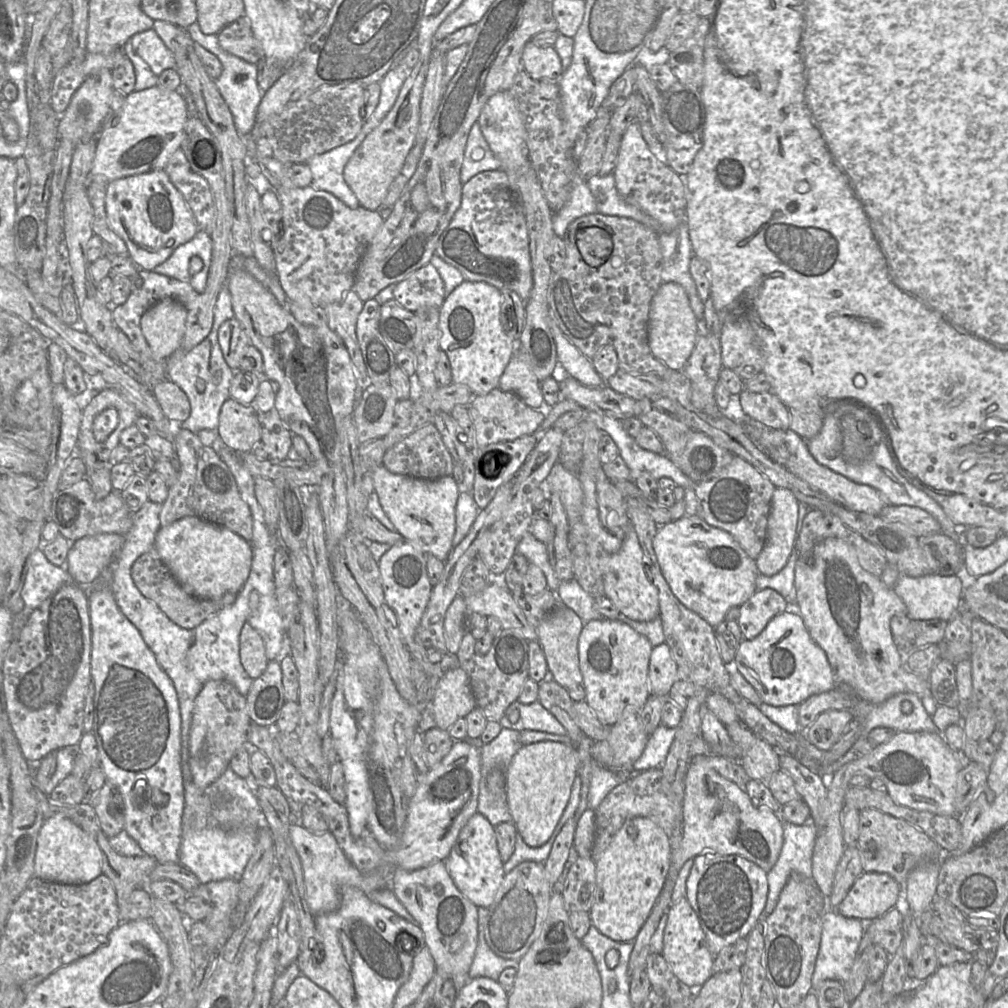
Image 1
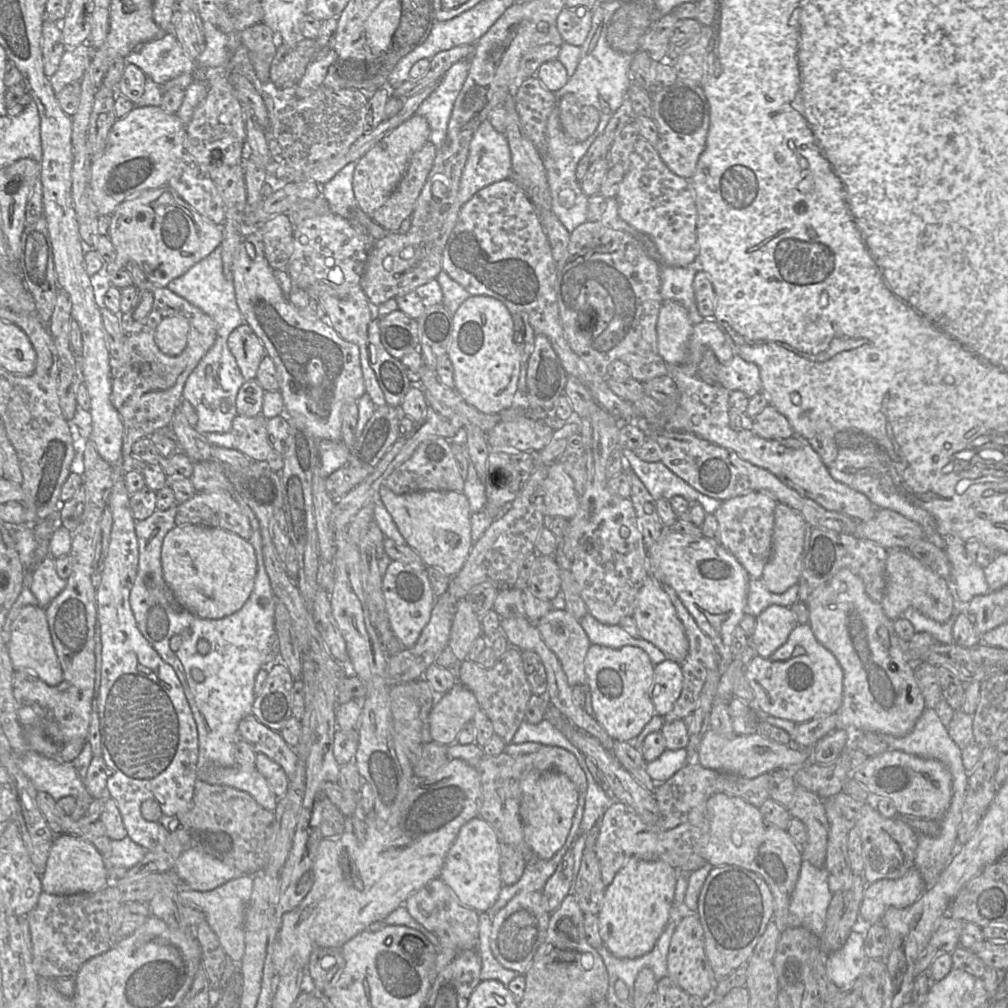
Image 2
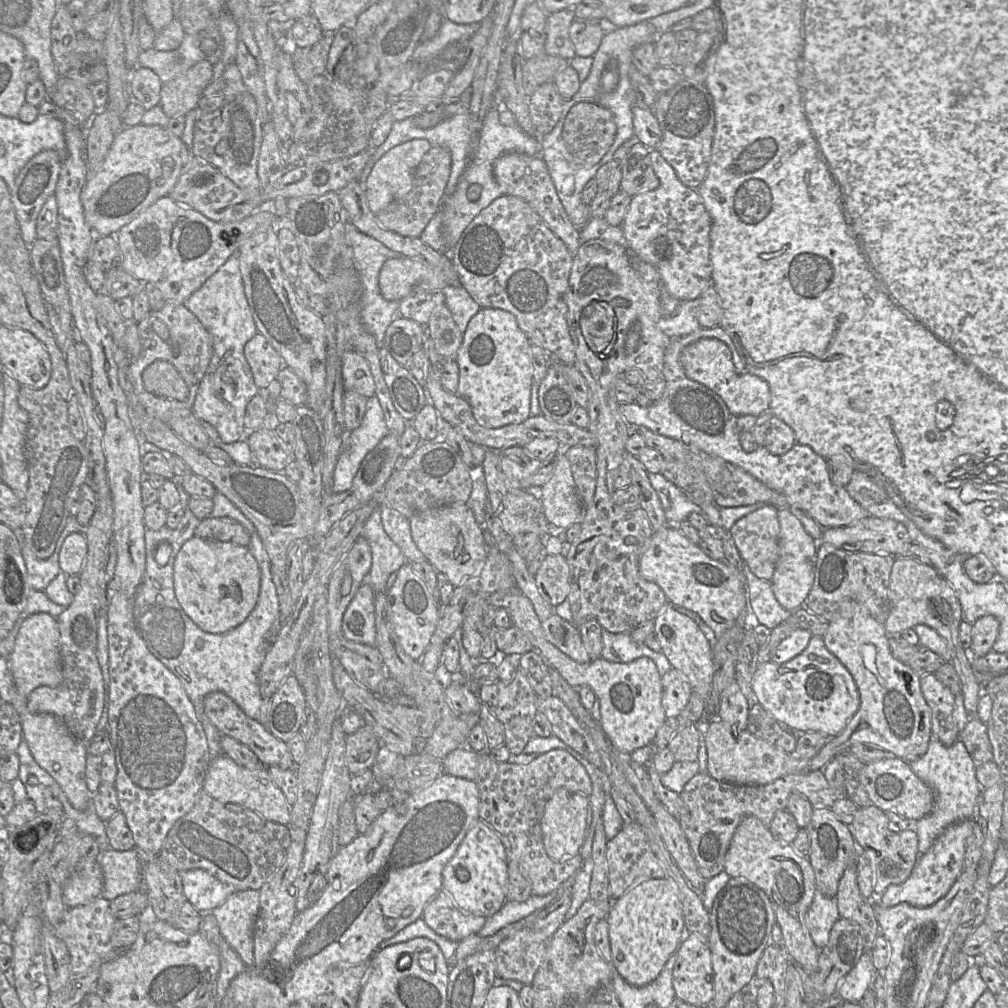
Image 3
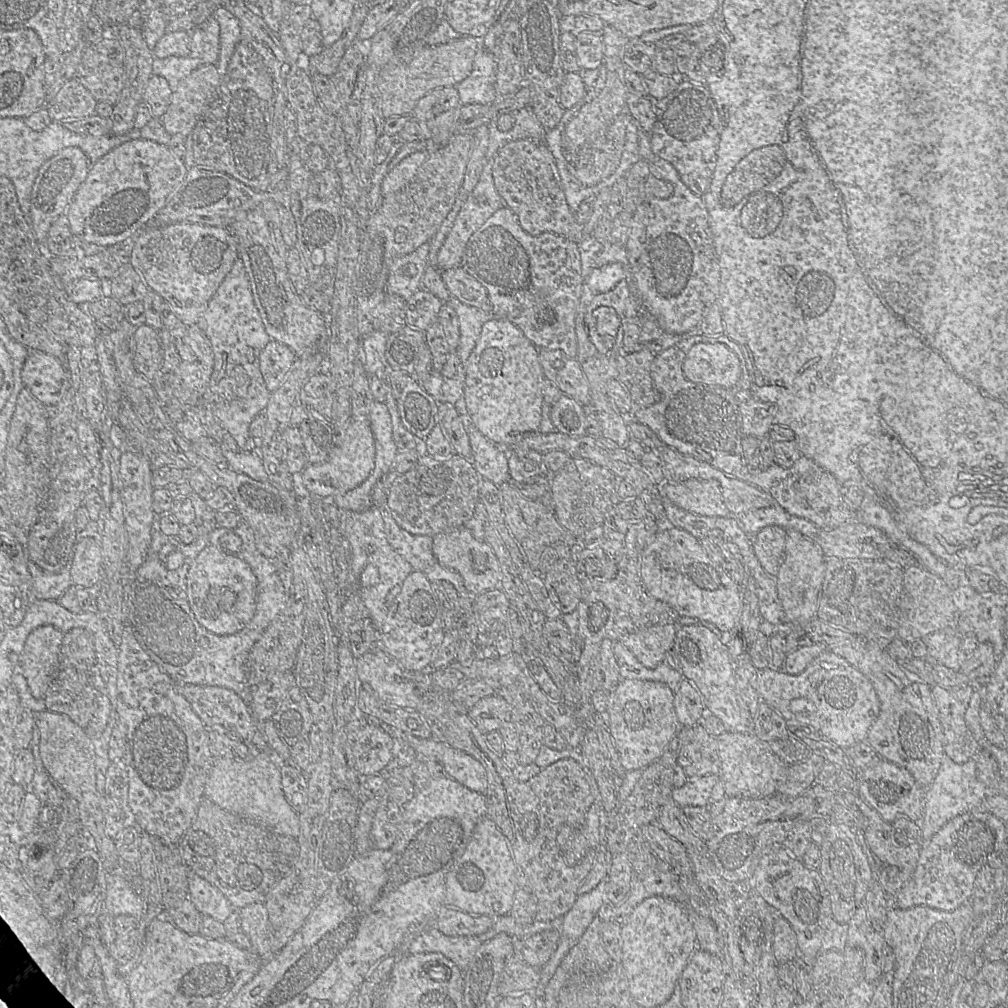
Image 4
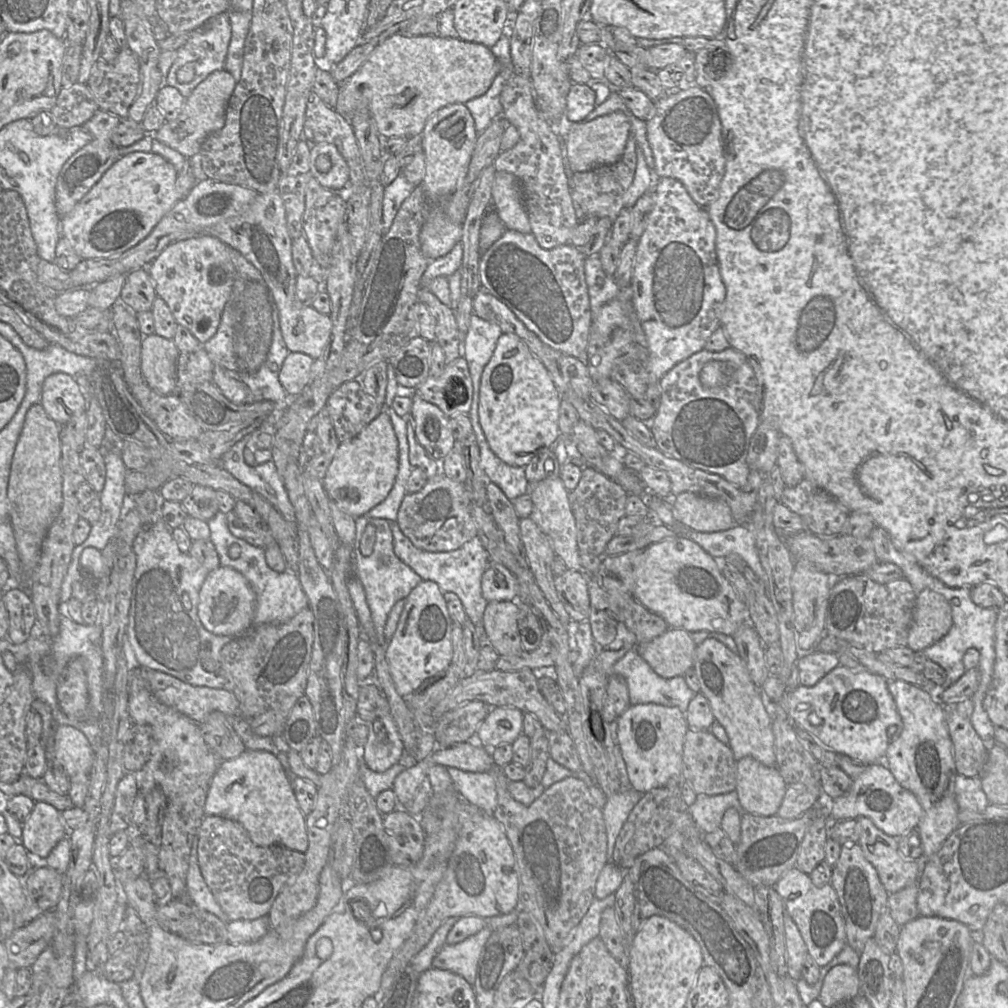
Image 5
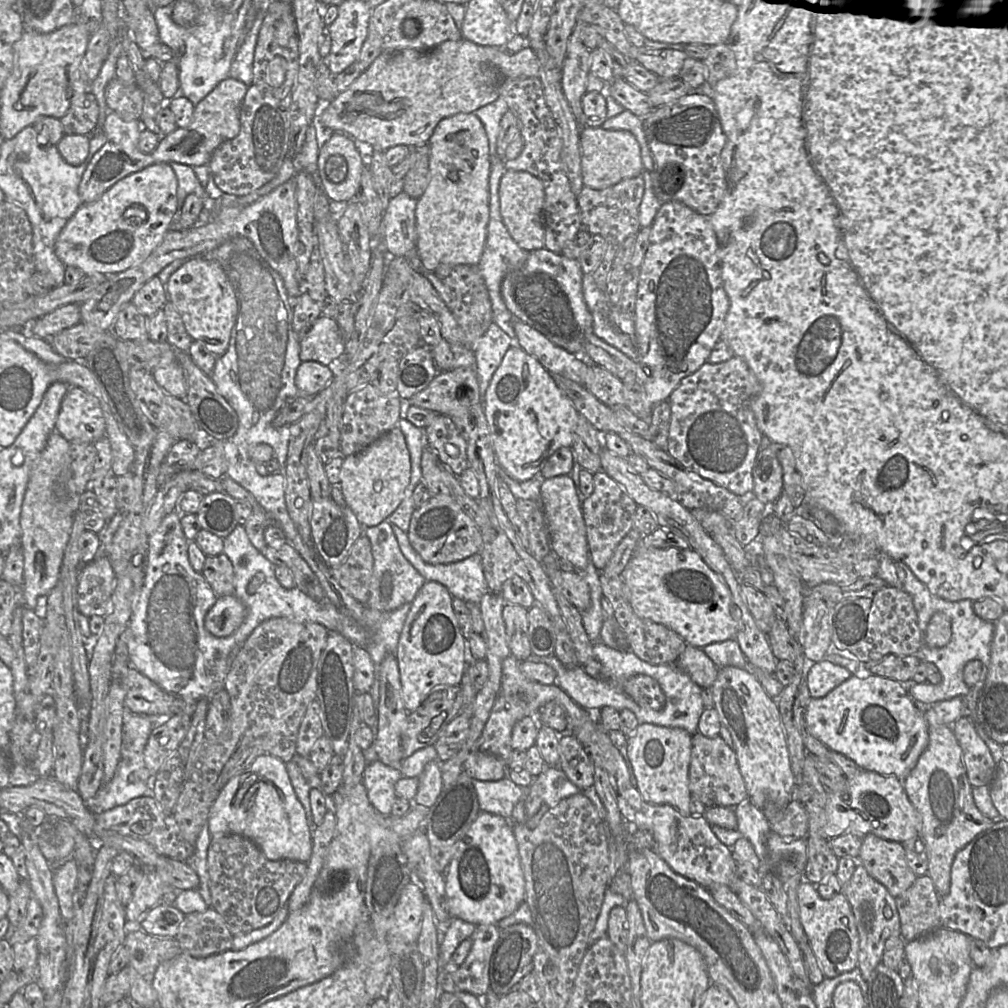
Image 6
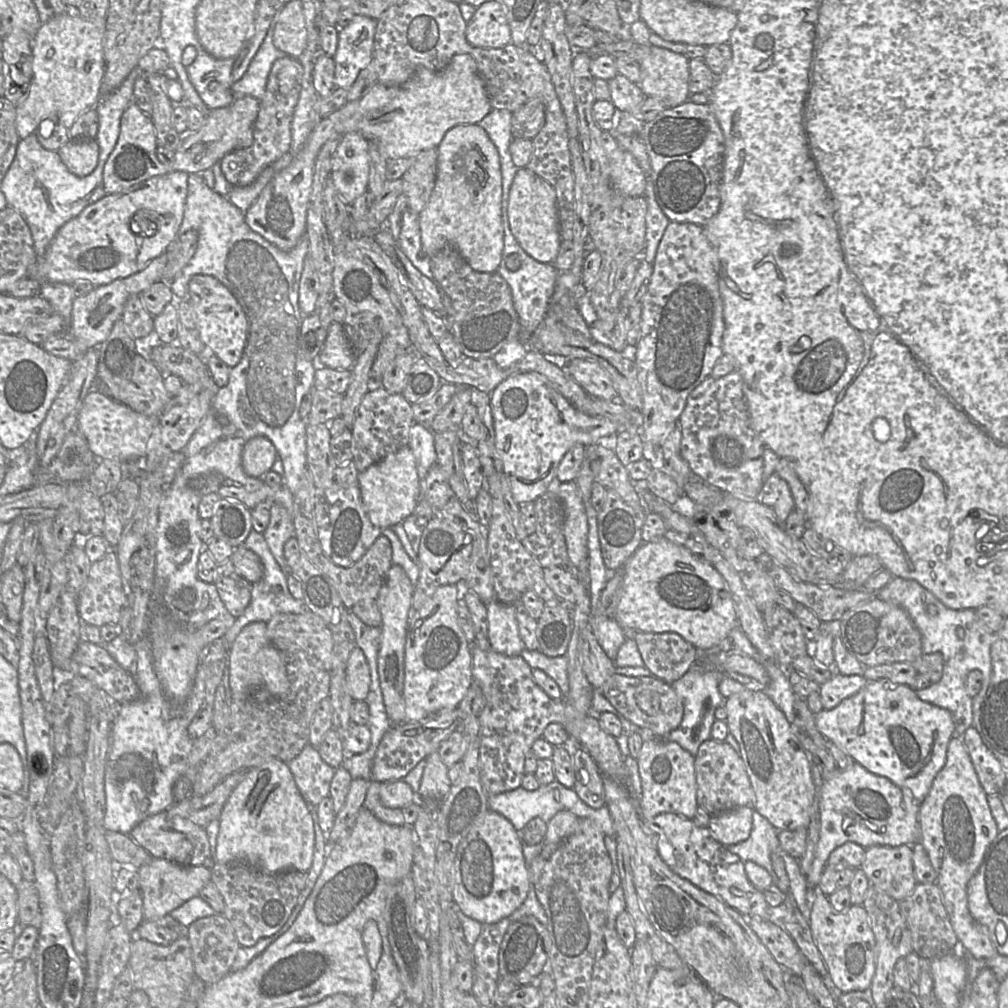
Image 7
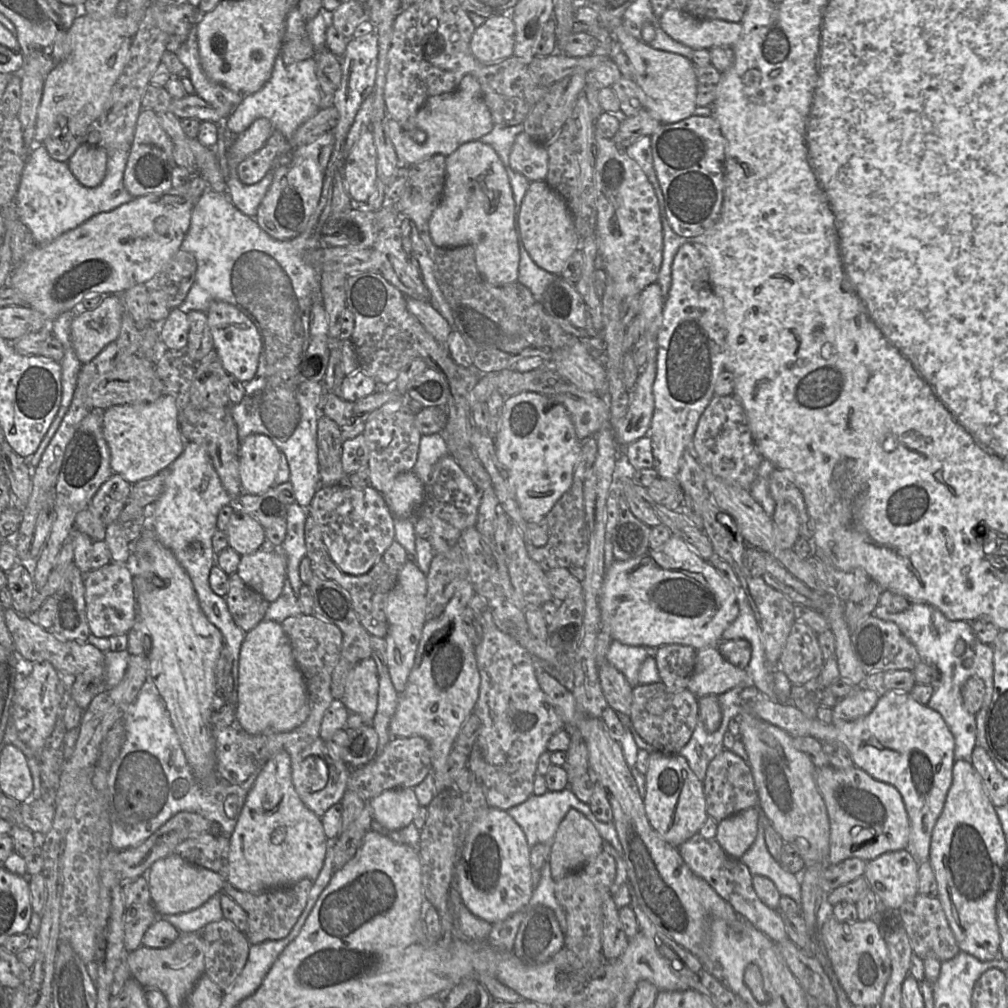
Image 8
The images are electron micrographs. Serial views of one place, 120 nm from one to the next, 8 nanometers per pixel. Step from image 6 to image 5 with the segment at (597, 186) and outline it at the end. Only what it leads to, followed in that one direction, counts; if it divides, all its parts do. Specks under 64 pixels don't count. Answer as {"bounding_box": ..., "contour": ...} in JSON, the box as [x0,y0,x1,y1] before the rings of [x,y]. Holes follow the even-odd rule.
{"bounding_box":[565,112,631,172],"contour":[[[621,112],[598,116],[591,121],[575,122],[565,138],[567,159],[572,172],[587,172],[596,167],[616,163],[622,156],[631,125]]]}

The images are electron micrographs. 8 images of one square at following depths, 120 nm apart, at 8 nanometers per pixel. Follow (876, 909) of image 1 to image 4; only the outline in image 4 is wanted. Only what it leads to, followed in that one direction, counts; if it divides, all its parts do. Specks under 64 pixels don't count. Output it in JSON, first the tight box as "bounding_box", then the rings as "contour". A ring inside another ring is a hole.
{"bounding_box":[888,811,1007,911],"contour":[[[973,811],[971,813],[957,816],[952,820],[950,820],[947,824],[945,824],[943,828],[939,830],[925,846],[922,847],[917,867],[909,882],[895,895],[888,896],[893,897],[894,907],[899,909],[909,909],[916,906],[925,906],[935,910],[953,911],[960,905],[962,905],[965,901],[970,900],[971,895],[973,893],[973,886],[976,876],[982,871],[996,871],[1000,867],[1004,866],[1006,863],[1006,854],[1007,854],[1007,829],[1004,822],[1001,819],[984,811]]]}

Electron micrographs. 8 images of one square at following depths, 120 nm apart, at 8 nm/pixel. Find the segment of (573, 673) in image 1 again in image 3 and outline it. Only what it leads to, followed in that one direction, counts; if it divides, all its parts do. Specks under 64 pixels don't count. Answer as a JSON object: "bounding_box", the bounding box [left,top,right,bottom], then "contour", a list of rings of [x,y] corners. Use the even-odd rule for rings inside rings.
{"bounding_box":[541,613,590,664],"contour":[[[556,613],[541,623],[547,641],[566,656],[579,664],[588,664],[590,656],[583,644],[581,634],[572,622],[566,621]]]}

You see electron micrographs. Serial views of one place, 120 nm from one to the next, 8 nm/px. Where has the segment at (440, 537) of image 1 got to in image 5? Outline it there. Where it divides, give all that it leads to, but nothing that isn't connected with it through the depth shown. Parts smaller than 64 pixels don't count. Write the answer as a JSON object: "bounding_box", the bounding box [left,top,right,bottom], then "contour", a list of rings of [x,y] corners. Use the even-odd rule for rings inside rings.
{"bounding_box":[481,562,520,601],"contour":[[[489,562],[482,576],[481,588],[487,601],[516,601],[520,584],[506,567]]]}

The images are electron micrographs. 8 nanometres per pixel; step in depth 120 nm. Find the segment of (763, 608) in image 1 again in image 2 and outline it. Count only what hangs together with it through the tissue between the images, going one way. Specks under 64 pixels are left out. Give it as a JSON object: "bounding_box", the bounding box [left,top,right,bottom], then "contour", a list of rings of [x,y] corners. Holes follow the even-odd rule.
{"bounding_box":[749,604,800,657],"contour":[[[773,604],[756,616],[755,630],[749,645],[762,657],[771,656],[800,624],[789,607]]]}

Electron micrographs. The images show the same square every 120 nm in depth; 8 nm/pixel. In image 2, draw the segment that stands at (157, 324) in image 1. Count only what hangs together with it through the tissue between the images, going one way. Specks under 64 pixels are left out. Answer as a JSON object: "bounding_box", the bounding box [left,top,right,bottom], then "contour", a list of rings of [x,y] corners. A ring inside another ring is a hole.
{"bounding_box":[155,316,189,356],"contour":[[[183,316],[164,318],[155,330],[155,341],[166,355],[177,356],[187,345],[189,323]]]}

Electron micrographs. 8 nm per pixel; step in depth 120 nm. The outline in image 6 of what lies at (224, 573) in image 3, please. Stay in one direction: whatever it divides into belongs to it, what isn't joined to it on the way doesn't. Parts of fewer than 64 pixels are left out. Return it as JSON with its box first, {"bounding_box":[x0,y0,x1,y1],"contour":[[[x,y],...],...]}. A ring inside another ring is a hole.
{"bounding_box":[204,595,246,638],"contour":[[[235,595],[217,597],[204,619],[205,629],[222,638],[235,632],[246,616],[246,608]]]}

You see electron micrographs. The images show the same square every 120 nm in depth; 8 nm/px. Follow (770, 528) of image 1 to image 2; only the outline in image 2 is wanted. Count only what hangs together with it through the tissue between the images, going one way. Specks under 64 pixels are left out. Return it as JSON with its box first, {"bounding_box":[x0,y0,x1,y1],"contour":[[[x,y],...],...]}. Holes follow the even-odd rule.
{"bounding_box":[761,503,807,594],"contour":[[[777,503],[775,508],[772,553],[761,575],[761,580],[769,591],[780,594],[798,583],[805,552],[804,538],[806,526],[807,522],[799,512],[784,503]]]}

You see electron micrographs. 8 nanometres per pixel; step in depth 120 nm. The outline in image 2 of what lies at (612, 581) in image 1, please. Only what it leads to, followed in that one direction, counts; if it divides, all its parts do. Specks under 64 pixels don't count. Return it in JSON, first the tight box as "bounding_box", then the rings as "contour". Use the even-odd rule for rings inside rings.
{"bounding_box":[633,576,688,664],"contour":[[[649,576],[640,589],[633,619],[639,630],[640,636],[659,648],[666,656],[680,664],[688,653],[688,640],[686,638],[683,625],[677,616],[676,610],[663,590],[662,584],[653,576]]]}

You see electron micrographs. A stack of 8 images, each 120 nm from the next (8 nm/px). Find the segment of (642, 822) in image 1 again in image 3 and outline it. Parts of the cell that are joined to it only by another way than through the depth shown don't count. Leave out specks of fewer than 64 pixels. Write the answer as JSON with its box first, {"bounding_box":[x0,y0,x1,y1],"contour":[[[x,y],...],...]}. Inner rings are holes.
{"bounding_box":[606,877,689,987],"contour":[[[668,877],[650,879],[627,891],[611,903],[606,921],[615,968],[624,980],[637,987],[645,986],[658,977],[669,957],[689,933],[678,889]]]}

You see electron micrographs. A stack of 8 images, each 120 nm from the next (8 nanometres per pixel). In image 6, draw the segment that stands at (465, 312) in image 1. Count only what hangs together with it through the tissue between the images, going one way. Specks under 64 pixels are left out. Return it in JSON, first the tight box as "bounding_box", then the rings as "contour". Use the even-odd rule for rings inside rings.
{"bounding_box":[484,344,580,481],"contour":[[[518,344],[505,353],[487,387],[484,413],[489,426],[493,450],[500,467],[514,480],[527,481],[538,475],[558,449],[570,447],[580,415],[571,401],[555,384],[552,375]]]}

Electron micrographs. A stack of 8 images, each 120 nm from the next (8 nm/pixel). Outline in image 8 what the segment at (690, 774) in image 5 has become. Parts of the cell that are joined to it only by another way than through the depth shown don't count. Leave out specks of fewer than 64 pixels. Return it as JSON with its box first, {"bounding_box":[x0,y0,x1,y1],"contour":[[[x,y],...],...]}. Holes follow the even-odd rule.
{"bounding_box":[702,749,758,823],"contour":[[[724,749],[710,761],[702,784],[707,814],[716,823],[741,811],[758,807],[758,795],[751,768],[732,750]]]}

